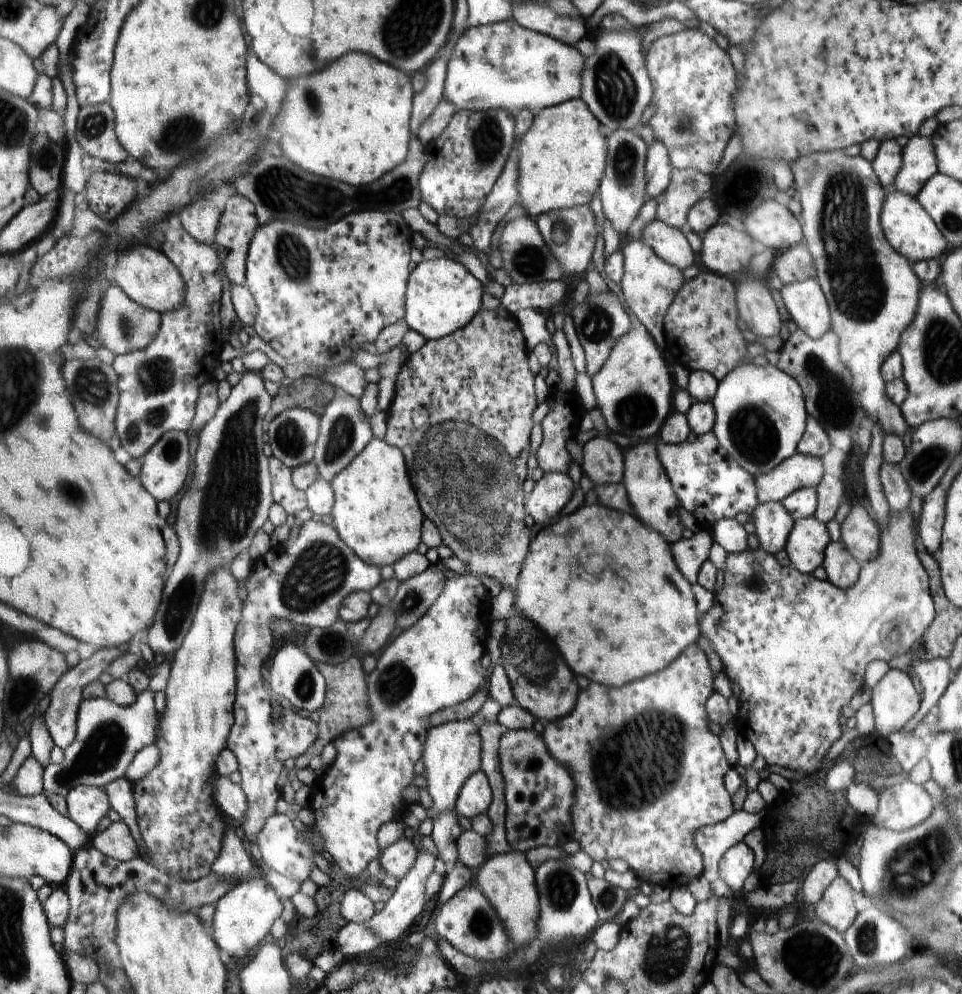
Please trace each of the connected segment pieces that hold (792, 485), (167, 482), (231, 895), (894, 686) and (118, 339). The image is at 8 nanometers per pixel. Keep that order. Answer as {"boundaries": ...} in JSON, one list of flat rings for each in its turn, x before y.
{"boundaries":[[[796,453,776,469,754,477,758,502,778,502,799,488,817,487,824,475,822,459]],[[173,430,167,432,157,446,142,461,141,479,150,488,150,492,161,501,169,501,182,492,190,478,192,470,192,454,190,454,190,436,187,432]],[[260,875,252,877,247,881,238,882,217,902,212,934,221,948,230,952,230,956,242,956,266,936,274,920,281,918,282,911,281,899,266,879]],[[890,669,871,690,869,703,875,718,875,731,888,739,890,734,903,730,916,715,920,698,904,671]],[[112,284,105,292,101,302,94,336,102,345,113,350,117,356,127,355,148,348,160,334,163,314,138,304,120,285]]]}

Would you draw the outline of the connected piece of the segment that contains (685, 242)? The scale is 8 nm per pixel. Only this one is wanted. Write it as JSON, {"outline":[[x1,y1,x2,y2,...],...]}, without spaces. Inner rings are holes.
{"outline":[[657,218,649,222,640,240,662,260,682,271,694,264,694,248,686,234]]}

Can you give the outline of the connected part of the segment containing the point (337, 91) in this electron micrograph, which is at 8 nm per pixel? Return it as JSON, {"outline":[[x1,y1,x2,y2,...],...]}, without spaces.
{"outline":[[350,52,346,56,342,56,342,60,336,60,334,64,330,64,330,68,324,68,322,72,314,72,314,76,306,76,306,78,294,79,294,82,288,81,290,90,286,94,286,98,281,102,280,110,275,118,273,118,273,128,276,132,280,132,280,144,283,148,283,156,288,157,292,162,300,165,309,173,318,174,318,176,326,176,326,178,334,178,340,182,346,182,350,186,366,186,376,183,382,175,389,174,399,164,404,162,408,154,408,144,410,144,410,112,412,112,412,84,410,78,400,72,401,69,388,66,368,54,360,54,360,52]]}

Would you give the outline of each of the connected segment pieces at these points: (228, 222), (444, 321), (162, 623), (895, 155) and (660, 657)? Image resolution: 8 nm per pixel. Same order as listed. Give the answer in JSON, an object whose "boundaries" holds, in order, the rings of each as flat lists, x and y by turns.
{"boundaries":[[[237,192,232,194,217,234,217,247,223,252,224,270,232,285,244,284,249,246,260,226,253,201]],[[448,257,423,260,415,265,406,291,405,323,425,336,426,340,441,339,472,322,480,310,482,286,461,262]],[[246,371,240,381,231,388,230,398,221,405,216,416,203,428,200,434,199,447,195,458,195,474,190,483,189,491,181,500,177,521,174,525,181,540,181,555,174,572,166,578,166,598,162,602,162,612,158,612,154,628,146,634,148,644,154,654,175,656,185,646,186,637,192,630,201,607,205,586,212,578,213,572,224,567,230,569,230,564,242,550,248,550,252,538,268,520,268,508,272,506,273,484,270,484,268,474,268,459,264,454,264,419,269,418,266,412,270,408,270,394,264,388,262,376,259,373]],[[894,139,882,141,871,162,874,172,877,173,887,190,893,188,894,179,902,168,903,160,901,156,903,151,904,149]],[[598,502,580,506,535,535,520,574,514,608,546,628,548,638,558,640,572,672,616,688,661,671,700,638,696,600,690,583,674,564,670,544,641,520,608,510]]]}

